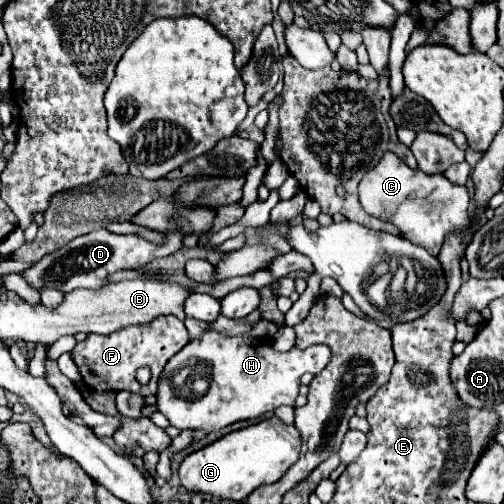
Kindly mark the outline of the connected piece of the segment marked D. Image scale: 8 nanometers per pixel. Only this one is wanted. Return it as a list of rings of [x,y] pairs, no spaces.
[[[106,229],[92,231],[88,235],[72,239],[70,243],[66,243],[56,253],[40,259],[32,269],[28,269],[24,273],[24,279],[32,287],[36,287],[38,291],[44,287],[52,287],[52,289],[58,289],[62,293],[74,291],[78,287],[100,289],[102,285],[106,285],[106,277],[112,275],[114,271],[142,267],[148,261],[152,261],[154,257],[168,257],[168,255],[180,251],[182,239],[184,239],[182,231],[168,231],[164,243],[146,241],[142,235],[114,235]]]

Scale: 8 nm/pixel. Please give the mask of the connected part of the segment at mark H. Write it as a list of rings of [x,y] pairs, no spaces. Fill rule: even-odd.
[[[204,331],[200,339],[192,339],[164,367],[156,395],[158,409],[180,431],[204,429],[214,433],[238,421],[258,419],[280,405],[294,405],[300,377],[306,371],[318,375],[328,359],[330,349],[326,345],[312,345],[304,351],[292,347],[288,353],[280,353],[252,333],[230,337]]]

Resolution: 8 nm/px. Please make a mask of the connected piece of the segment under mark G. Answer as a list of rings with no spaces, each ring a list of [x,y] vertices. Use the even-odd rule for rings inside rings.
[[[278,417],[264,419],[246,429],[228,433],[212,445],[188,455],[180,465],[180,479],[188,491],[222,499],[244,501],[256,487],[276,483],[300,455],[300,433]]]

